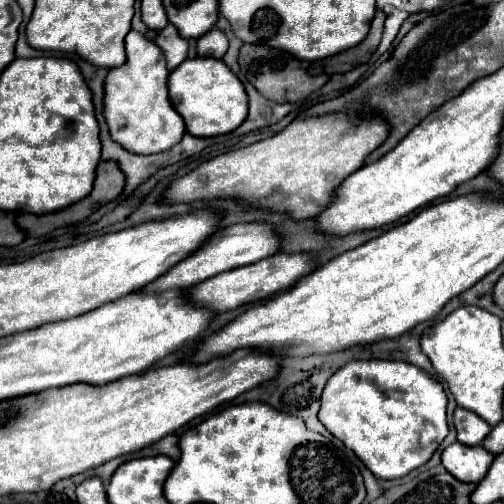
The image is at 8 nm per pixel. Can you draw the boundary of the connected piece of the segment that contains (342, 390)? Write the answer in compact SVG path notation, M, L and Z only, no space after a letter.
M352 361L340 367L328 381L322 393L322 407L318 413L326 429L338 437L356 457L374 473L376 479L398 479L430 461L440 441L448 435L446 421L446 393L444 387L420 371L420 367L404 361Z

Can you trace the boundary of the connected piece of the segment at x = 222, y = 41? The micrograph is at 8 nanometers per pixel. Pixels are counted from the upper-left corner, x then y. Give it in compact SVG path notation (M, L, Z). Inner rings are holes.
M210 29L198 39L198 55L200 57L216 57L220 59L228 51L228 39L220 29Z

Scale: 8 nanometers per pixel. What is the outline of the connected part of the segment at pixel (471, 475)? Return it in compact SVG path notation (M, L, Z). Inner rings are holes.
M452 443L442 451L442 465L462 483L478 485L486 477L492 461L494 455L488 453L482 445L470 447Z

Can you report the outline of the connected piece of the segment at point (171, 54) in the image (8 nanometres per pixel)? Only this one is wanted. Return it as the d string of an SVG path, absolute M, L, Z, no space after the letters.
M166 25L158 33L156 45L160 45L160 49L164 49L164 55L168 57L168 69L170 71L176 69L188 57L188 41L184 37L180 37L180 33L176 31L174 25Z

